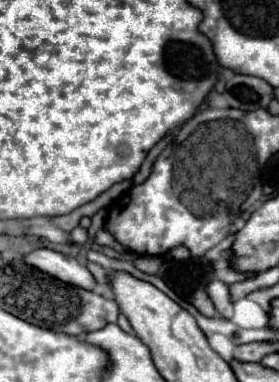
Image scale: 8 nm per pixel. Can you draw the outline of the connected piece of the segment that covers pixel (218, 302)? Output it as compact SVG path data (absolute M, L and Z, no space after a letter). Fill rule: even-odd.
M213 280L207 286L207 292L217 308L217 314L221 318L231 318L233 316L233 302L231 302L231 294L229 294L229 286L221 280Z

